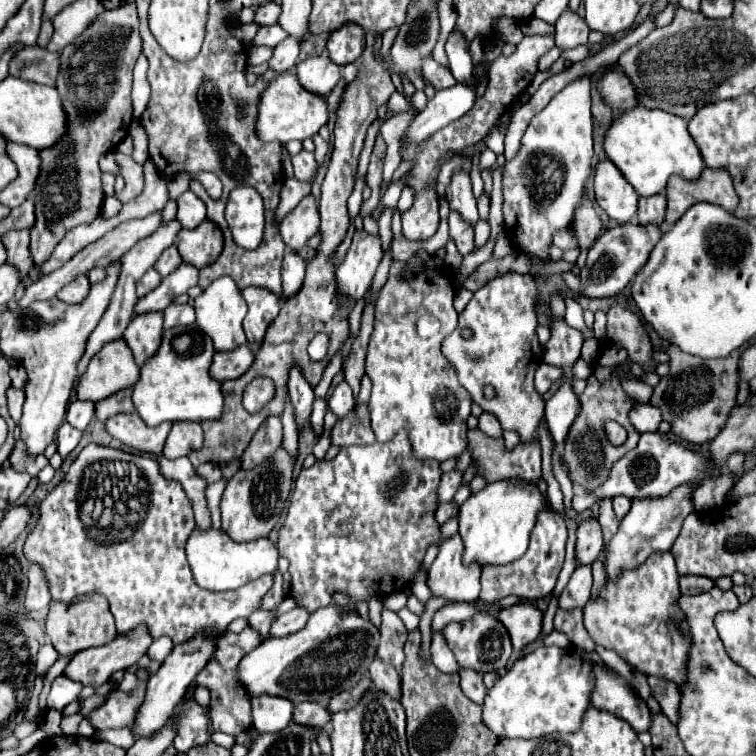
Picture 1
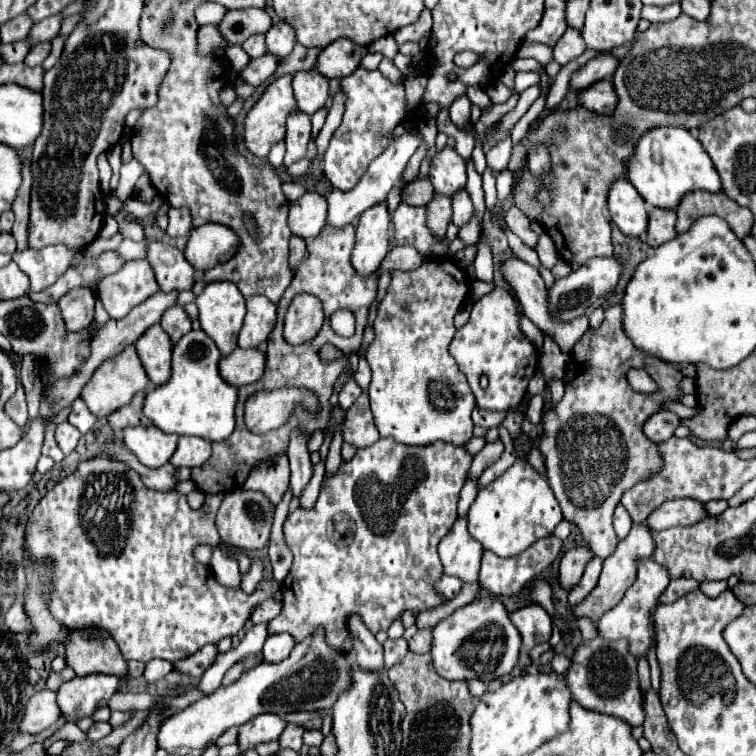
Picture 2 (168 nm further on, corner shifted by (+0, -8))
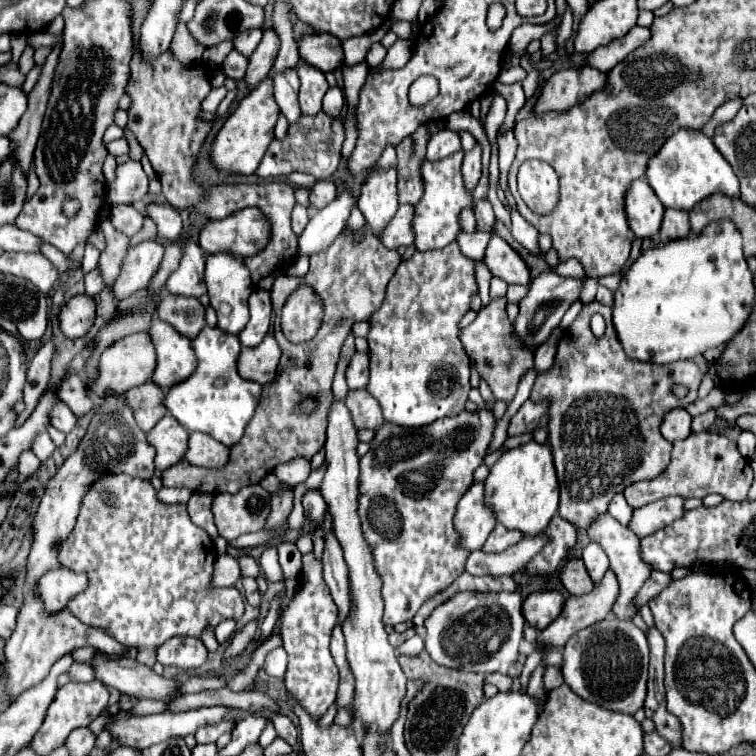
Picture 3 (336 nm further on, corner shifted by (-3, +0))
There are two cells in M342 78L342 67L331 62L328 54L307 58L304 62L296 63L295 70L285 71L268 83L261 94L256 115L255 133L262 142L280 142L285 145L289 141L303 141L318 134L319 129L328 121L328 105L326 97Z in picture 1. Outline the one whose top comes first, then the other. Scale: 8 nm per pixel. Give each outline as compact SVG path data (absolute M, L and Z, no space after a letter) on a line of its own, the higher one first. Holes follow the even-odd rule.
M315 54L304 62L296 63L295 73L305 90L327 97L342 78L342 67L331 62L328 54Z
M295 70L285 71L268 83L261 94L256 115L255 133L262 142L280 142L285 145L289 141L303 141L318 134L319 129L328 121L326 97L317 96L300 86Z

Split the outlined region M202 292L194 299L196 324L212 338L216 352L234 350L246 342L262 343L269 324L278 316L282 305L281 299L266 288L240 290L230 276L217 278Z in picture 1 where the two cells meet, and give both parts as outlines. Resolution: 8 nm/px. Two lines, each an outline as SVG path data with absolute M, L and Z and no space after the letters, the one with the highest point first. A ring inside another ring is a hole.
M230 276L217 278L195 298L194 312L196 324L212 338L216 352L230 351L242 346L247 342L242 328L243 319L247 315L248 304L241 295L240 288Z
M247 287L241 290L241 295L248 304L247 315L242 323L247 342L262 343L269 324L279 314L281 299L261 287Z

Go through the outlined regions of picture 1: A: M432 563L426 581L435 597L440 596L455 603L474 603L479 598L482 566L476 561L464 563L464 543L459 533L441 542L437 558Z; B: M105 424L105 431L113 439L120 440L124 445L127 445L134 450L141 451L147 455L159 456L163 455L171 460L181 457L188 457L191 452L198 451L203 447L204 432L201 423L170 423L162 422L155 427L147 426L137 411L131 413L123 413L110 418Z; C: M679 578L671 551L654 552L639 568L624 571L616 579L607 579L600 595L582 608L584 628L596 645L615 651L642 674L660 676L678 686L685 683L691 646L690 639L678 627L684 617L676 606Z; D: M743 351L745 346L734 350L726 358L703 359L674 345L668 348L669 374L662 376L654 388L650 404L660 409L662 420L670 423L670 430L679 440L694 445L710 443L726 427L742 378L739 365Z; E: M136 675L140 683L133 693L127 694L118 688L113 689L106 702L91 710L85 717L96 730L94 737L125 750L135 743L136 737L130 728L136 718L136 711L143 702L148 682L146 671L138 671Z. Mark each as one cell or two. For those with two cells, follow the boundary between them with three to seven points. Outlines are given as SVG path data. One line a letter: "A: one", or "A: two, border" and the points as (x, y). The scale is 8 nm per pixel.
A: one
B: two, border (173, 423), (163, 446), (162, 454)
C: one
D: one
E: two, border (129, 729), (125, 726), (96, 731)

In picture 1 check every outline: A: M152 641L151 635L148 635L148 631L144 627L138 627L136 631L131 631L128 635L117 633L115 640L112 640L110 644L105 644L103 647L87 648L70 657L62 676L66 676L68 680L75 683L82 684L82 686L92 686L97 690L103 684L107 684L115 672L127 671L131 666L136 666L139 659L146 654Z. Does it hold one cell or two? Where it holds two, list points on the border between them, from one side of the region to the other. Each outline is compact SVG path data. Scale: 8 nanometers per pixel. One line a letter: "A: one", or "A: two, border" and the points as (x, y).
A: one

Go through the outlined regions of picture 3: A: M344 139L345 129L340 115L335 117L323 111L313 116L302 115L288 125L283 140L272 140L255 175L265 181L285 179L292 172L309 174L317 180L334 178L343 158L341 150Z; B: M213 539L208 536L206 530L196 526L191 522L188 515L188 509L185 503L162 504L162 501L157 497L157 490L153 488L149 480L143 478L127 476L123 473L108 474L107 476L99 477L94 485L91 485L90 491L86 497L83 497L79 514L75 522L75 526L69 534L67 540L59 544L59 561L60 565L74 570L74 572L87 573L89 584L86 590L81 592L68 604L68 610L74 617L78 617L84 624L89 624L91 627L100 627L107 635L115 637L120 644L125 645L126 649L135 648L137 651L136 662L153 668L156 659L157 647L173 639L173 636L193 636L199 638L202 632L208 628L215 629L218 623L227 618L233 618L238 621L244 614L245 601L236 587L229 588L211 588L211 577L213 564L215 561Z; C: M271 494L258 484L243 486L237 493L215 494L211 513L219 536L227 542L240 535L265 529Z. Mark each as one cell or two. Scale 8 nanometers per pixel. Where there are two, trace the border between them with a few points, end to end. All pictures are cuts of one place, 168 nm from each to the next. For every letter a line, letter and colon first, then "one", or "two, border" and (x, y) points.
A: one
B: one
C: one

